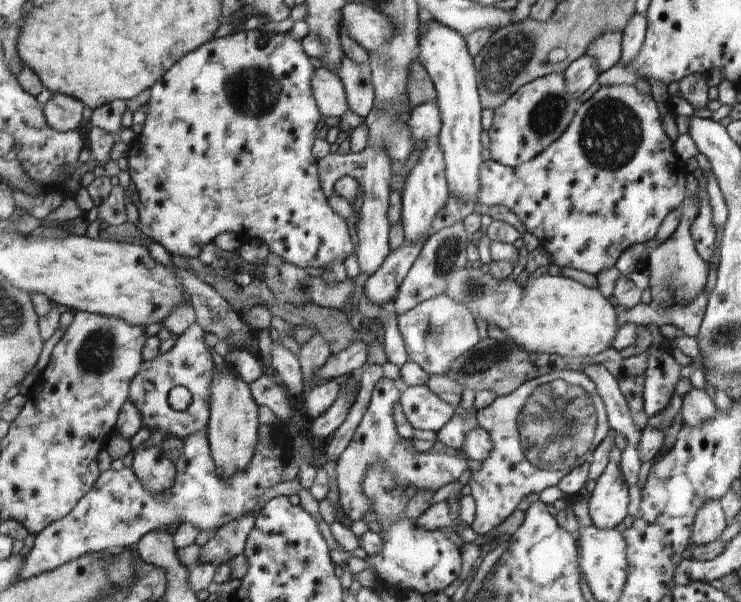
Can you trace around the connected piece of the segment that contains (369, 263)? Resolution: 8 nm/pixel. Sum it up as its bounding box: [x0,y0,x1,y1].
[318,145,393,276]

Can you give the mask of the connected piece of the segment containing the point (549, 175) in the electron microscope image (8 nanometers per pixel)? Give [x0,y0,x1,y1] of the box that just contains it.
[477,85,688,276]

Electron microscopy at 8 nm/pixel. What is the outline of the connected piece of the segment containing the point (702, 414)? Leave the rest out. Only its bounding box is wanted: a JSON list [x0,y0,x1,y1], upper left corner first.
[679,388,717,426]

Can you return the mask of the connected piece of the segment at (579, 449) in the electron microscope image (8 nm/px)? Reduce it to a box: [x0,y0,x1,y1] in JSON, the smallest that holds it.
[467,369,611,535]

